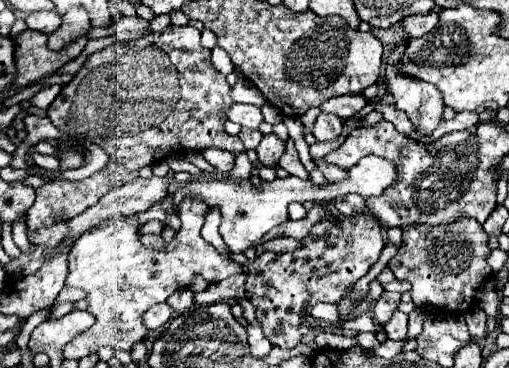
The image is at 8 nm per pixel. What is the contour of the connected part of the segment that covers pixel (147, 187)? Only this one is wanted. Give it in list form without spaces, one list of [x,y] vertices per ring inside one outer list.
[[[136,178],[112,192],[108,192],[106,196],[100,198],[98,204],[90,206],[88,210],[84,210],[80,216],[70,218],[66,222],[68,226],[68,234],[62,242],[76,242],[78,236],[82,236],[86,230],[98,226],[102,220],[110,218],[110,216],[118,216],[118,214],[132,214],[132,212],[144,212],[150,206],[154,206],[160,198],[164,198],[168,194],[168,178]]]

